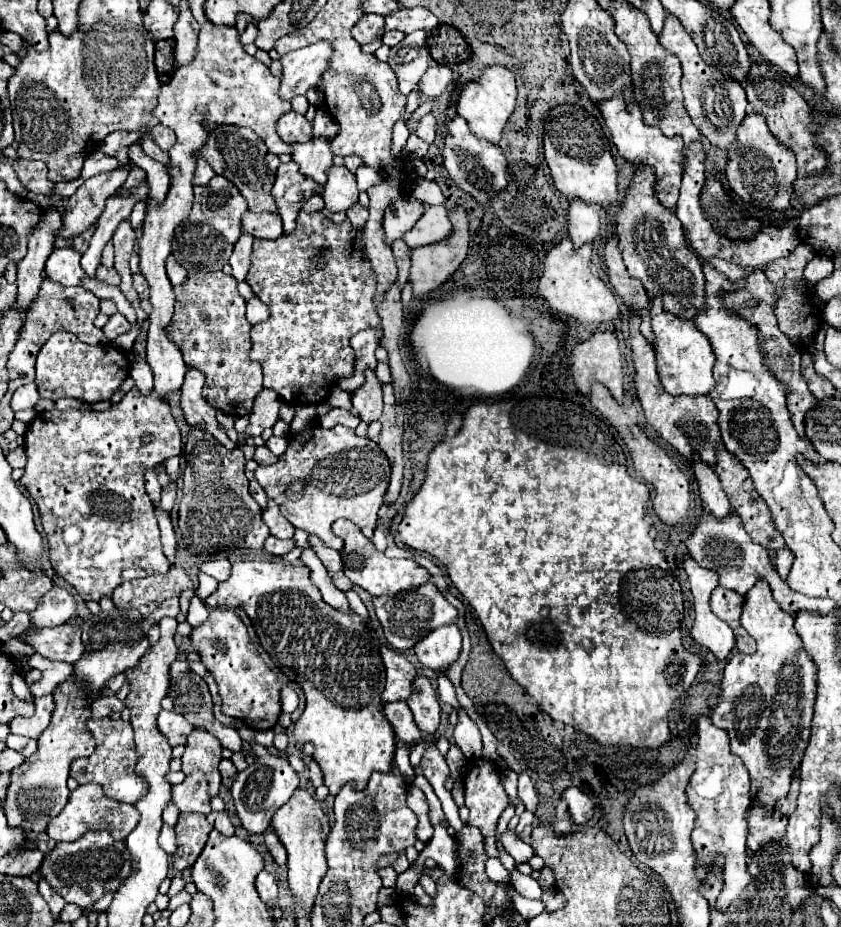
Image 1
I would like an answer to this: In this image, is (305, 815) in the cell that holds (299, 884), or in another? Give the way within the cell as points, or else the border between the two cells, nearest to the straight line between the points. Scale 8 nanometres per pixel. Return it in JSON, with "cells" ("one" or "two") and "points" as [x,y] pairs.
{"cells":"one","points":[[298,850]]}

